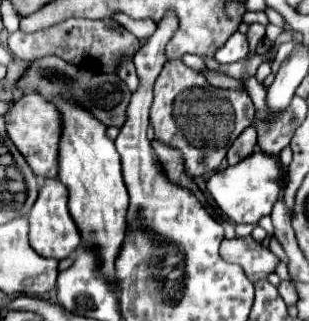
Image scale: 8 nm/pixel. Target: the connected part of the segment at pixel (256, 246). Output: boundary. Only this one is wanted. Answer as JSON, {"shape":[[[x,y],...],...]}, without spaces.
{"shape":[[[250,235],[242,239],[224,239],[220,253],[224,261],[240,265],[252,283],[266,279],[276,271],[276,265],[280,263],[280,259],[270,251],[266,243],[254,241]]]}

